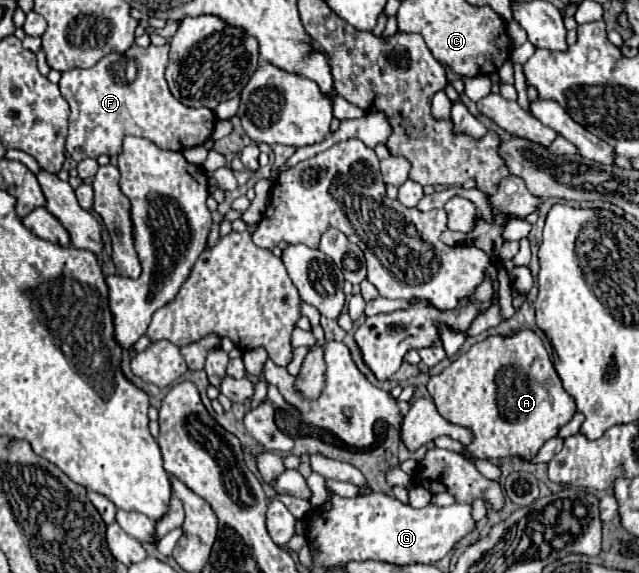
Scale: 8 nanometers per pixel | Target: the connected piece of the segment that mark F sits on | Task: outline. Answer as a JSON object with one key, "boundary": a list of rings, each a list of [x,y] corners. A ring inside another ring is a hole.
{"boundary":[[[132,45],[126,53],[110,53],[102,57],[94,67],[90,69],[72,69],[62,73],[62,79],[58,81],[62,97],[70,105],[70,127],[66,137],[66,151],[74,161],[82,159],[98,159],[100,155],[120,155],[122,141],[126,135],[136,135],[152,141],[164,151],[184,151],[188,147],[202,145],[206,139],[210,139],[214,131],[214,113],[206,107],[192,109],[182,105],[168,89],[164,71],[168,67],[168,45],[156,47],[150,45],[146,49]]]}

